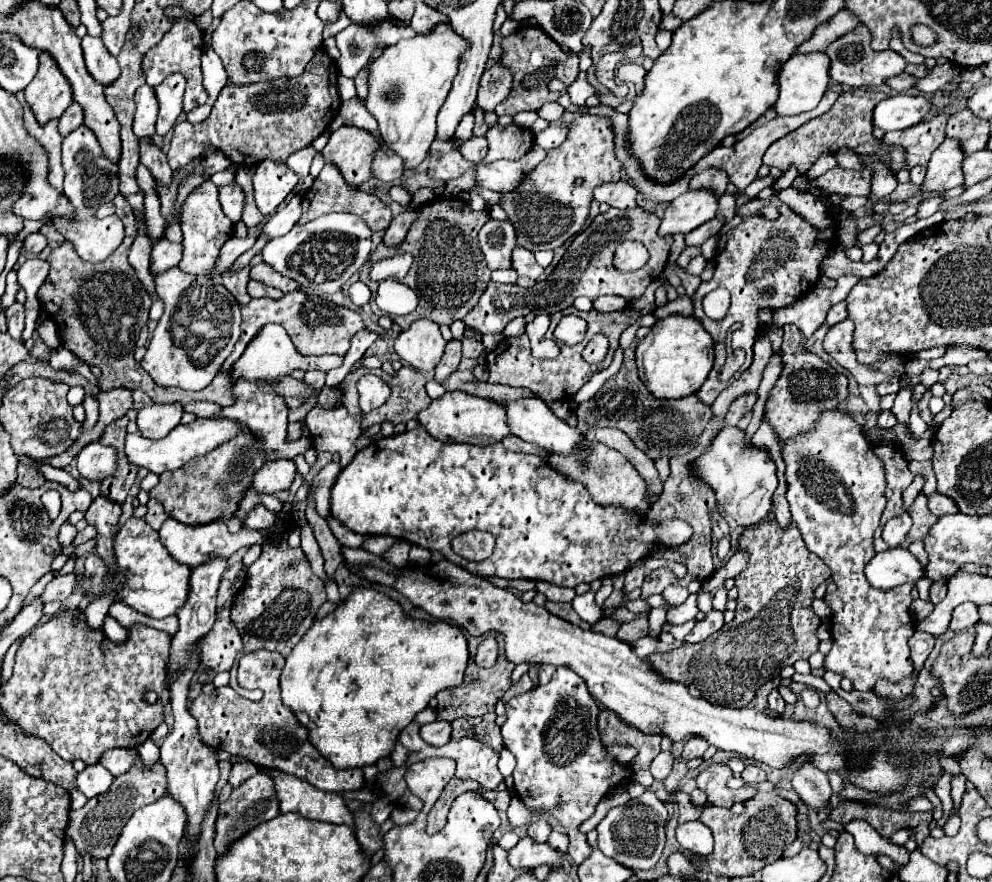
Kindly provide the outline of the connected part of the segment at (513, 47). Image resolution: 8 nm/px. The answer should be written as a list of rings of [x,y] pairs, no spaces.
[[[522,25],[514,35],[504,37],[502,45],[504,45],[504,53],[500,57],[500,63],[514,73],[514,83],[506,101],[502,101],[496,107],[498,117],[516,115],[520,111],[538,111],[544,103],[558,101],[558,97],[562,95],[562,93],[548,91],[546,79],[556,77],[570,87],[572,81],[578,77],[578,55],[564,55],[560,47],[544,31],[540,31],[540,27]]]

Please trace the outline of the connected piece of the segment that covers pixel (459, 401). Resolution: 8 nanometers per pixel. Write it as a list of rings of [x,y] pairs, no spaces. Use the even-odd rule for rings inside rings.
[[[444,393],[440,399],[434,399],[426,409],[418,413],[418,423],[442,443],[470,443],[470,445],[492,445],[510,435],[506,427],[506,411],[502,405],[490,399],[478,399],[468,393]]]

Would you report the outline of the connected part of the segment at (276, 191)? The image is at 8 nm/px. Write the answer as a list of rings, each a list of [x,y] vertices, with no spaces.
[[[262,161],[254,171],[252,183],[258,211],[262,215],[270,215],[296,187],[298,177],[282,163]]]

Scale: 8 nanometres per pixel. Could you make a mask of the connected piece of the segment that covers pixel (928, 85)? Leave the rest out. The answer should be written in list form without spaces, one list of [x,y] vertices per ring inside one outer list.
[[[944,63],[944,65],[936,65],[934,73],[926,75],[924,79],[918,79],[914,83],[914,89],[922,91],[922,93],[936,93],[938,89],[944,89],[948,85],[948,81],[960,73],[960,67],[952,65],[952,63]]]

